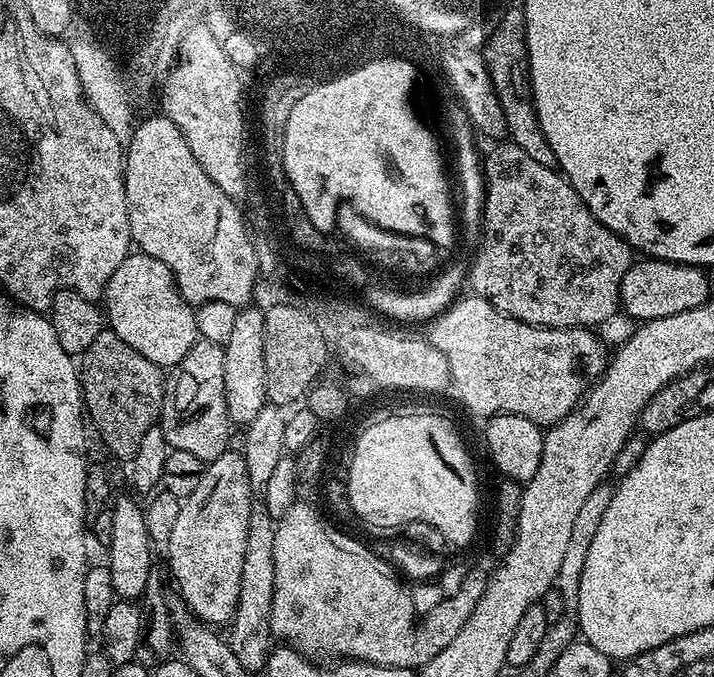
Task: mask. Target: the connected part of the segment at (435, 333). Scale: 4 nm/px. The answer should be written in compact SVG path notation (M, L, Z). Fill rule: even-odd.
M475 294L461 295L427 328L427 340L442 350L446 358L451 387L456 387L461 402L481 418L505 412L525 416L541 426L556 424L580 403L593 381L608 367L610 359L609 349L591 328L543 328L527 324L499 312L489 300Z

